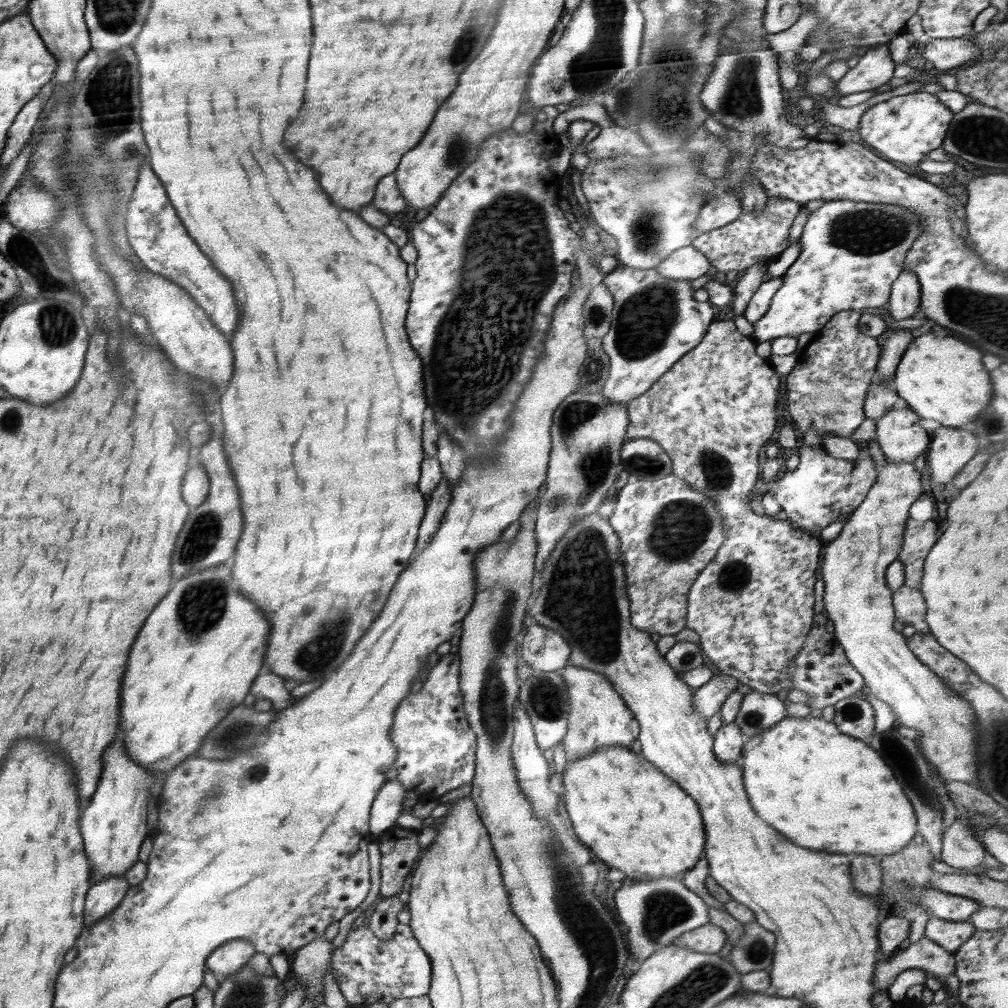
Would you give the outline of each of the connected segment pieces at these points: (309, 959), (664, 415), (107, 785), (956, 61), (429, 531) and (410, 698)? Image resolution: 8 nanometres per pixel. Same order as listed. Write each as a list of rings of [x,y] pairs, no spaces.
[[[320,934],[295,952],[292,968],[298,982],[307,986],[305,1002],[311,1002],[320,992],[324,993],[322,981],[325,971],[332,962],[332,950],[334,950],[332,942],[324,940],[324,934]]]
[[[733,319],[723,321],[713,321],[707,328],[704,338],[690,352],[686,352],[666,371],[648,391],[644,392],[635,399],[628,402],[628,430],[626,430],[626,440],[630,439],[652,439],[655,440],[664,452],[670,457],[672,463],[672,474],[684,479],[690,487],[694,487],[697,492],[702,492],[709,497],[709,501],[715,502],[716,510],[720,510],[723,518],[723,525],[727,533],[727,539],[717,550],[716,557],[706,568],[696,577],[696,582],[688,590],[688,608],[686,614],[686,627],[693,630],[700,637],[700,648],[703,650],[707,662],[715,668],[717,672],[730,675],[740,681],[740,684],[752,687],[754,691],[764,694],[776,695],[780,690],[792,689],[792,680],[788,676],[788,663],[792,663],[792,658],[798,655],[798,651],[804,646],[804,640],[808,632],[813,627],[814,620],[814,584],[819,577],[820,562],[820,542],[814,538],[810,532],[804,529],[792,529],[787,520],[783,517],[761,517],[747,506],[747,497],[754,488],[760,466],[758,464],[758,451],[766,442],[778,424],[776,418],[776,402],[778,402],[778,392],[782,386],[782,375],[774,370],[770,361],[756,354],[757,341],[752,336],[744,336],[736,327]]]
[[[116,736],[116,743],[108,747],[104,784],[100,784],[100,792],[95,792],[90,805],[84,807],[80,820],[84,850],[88,860],[92,860],[92,884],[112,876],[123,876],[138,862],[138,850],[146,838],[146,800],[150,788],[150,774],[145,767],[128,756],[124,736]]]
[[[962,36],[934,39],[933,42],[921,48],[920,55],[933,62],[935,72],[939,73],[940,70],[950,70],[970,60],[978,60],[982,52],[973,40]]]
[[[442,477],[442,480],[438,483],[438,487],[434,489],[431,495],[430,502],[427,503],[424,519],[419,527],[419,538],[416,542],[415,552],[426,547],[426,543],[436,533],[446,513],[446,508],[449,506],[451,490],[450,483],[448,483],[446,477]]]
[[[449,652],[430,668],[428,678],[424,681],[421,691],[410,693],[400,700],[394,714],[394,724],[390,728],[390,739],[396,745],[396,760],[392,769],[397,769],[396,780],[413,790],[419,801],[435,800],[466,783],[471,783],[476,767],[476,734],[470,728],[468,716],[464,712],[464,696],[460,690],[460,656]]]

